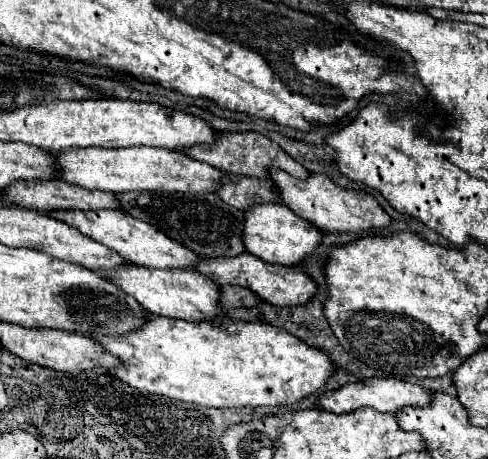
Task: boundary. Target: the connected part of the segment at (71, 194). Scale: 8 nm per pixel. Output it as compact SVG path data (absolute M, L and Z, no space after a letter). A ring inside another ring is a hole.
M51 180L49 184L13 184L13 188L5 188L3 192L5 200L11 200L15 206L37 212L51 212L61 208L99 210L119 206L113 192L85 190L63 180Z

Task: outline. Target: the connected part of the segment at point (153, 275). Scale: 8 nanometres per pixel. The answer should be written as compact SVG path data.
M123 264L121 268L101 270L99 276L117 284L117 288L121 288L127 296L133 296L141 304L141 308L157 316L169 316L169 318L181 318L181 320L201 320L201 318L209 320L209 318L227 314L233 320L253 322L257 320L257 314L259 314L257 310L247 310L247 308L221 312L219 310L219 286L195 270L193 272L165 272L157 268L143 268L137 264Z

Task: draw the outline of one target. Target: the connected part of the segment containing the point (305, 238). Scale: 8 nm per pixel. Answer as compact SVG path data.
M283 204L249 206L249 210L245 210L243 216L245 216L245 230L243 230L245 250L249 250L253 256L257 256L265 262L295 266L307 254L311 254L311 250L315 246L319 246L319 242L321 242L319 228L315 228L307 220L301 220Z

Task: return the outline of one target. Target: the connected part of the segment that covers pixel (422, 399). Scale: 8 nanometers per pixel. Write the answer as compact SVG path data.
M369 378L369 380L359 380L359 382L353 382L353 384L345 384L337 390L323 392L319 396L317 406L321 410L335 412L335 414L353 412L361 406L369 406L377 412L397 412L403 406L427 406L429 400L431 400L431 394L417 384L409 384L409 382L403 382L403 380L397 380L397 378Z

